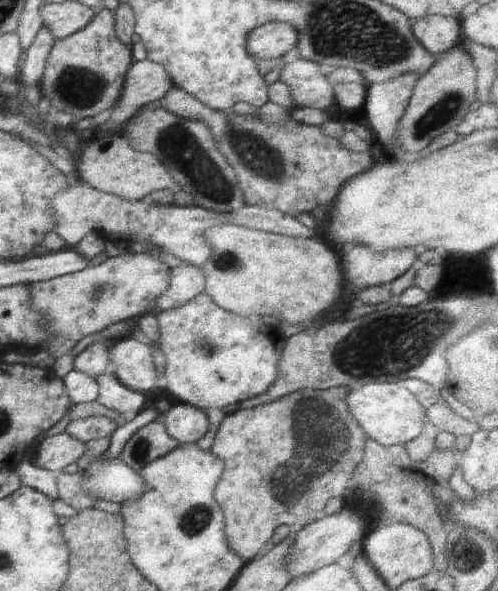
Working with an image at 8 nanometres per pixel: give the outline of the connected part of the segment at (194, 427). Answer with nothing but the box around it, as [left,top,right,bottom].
[160,404,209,446]

